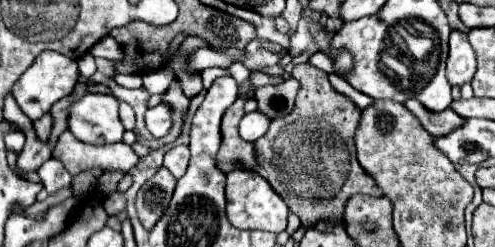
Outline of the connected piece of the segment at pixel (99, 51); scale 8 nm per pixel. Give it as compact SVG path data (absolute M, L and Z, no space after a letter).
M106 36L104 40L100 40L94 48L92 48L92 52L90 52L94 58L110 58L110 60L116 60L116 62L120 62L120 60L124 60L124 52L122 52L122 48L116 44L116 40L112 38L112 36Z

